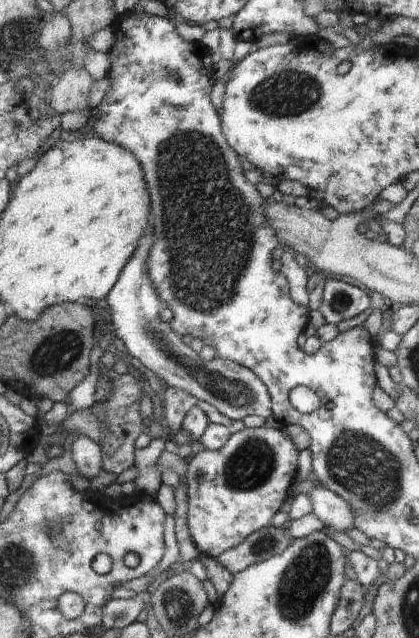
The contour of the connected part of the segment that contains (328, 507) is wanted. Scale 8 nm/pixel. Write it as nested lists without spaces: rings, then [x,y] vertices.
[[[320,485],[308,495],[313,505],[312,512],[324,526],[332,527],[336,531],[348,531],[355,527],[354,511],[342,496]]]

